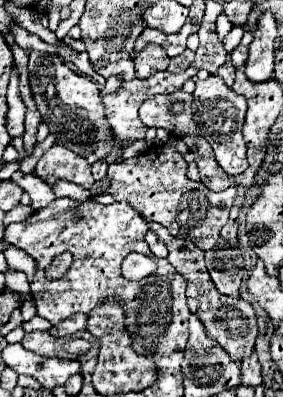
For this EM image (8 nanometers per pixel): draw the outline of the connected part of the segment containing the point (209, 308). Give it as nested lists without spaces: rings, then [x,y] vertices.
[[[150,223],[150,229],[168,247],[168,261],[186,279],[186,283],[188,283],[188,287],[186,287],[188,307],[190,307],[192,313],[196,313],[200,317],[208,337],[216,339],[220,343],[220,347],[226,349],[226,353],[234,361],[242,361],[244,357],[248,357],[254,351],[254,339],[258,337],[256,317],[254,317],[254,309],[250,307],[250,303],[246,303],[246,301],[242,301],[238,297],[230,299],[230,297],[218,295],[218,291],[214,291],[214,283],[210,283],[210,275],[208,275],[206,265],[204,265],[204,251],[200,247],[196,247],[188,239],[172,237],[166,231],[166,227],[162,227],[160,223]]]

